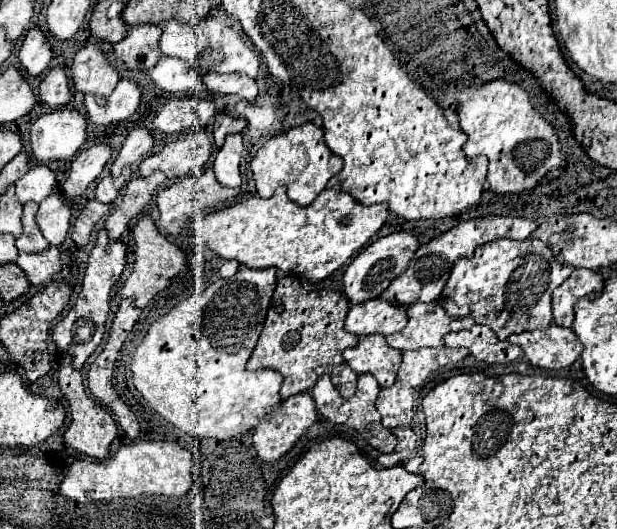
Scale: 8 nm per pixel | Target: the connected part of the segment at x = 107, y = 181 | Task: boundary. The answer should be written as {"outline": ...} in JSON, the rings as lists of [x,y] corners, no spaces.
{"outline":[[[107,176],[107,178],[103,178],[103,180],[97,184],[95,198],[97,198],[99,202],[109,202],[109,204],[111,204],[111,202],[115,202],[119,190],[121,190],[119,180],[113,178],[113,176]]]}

